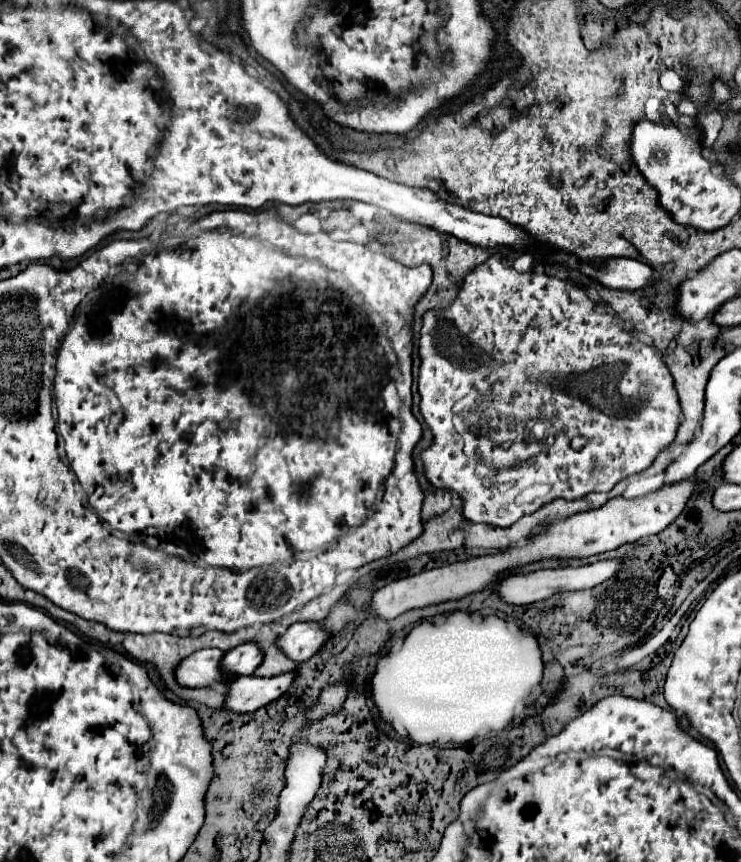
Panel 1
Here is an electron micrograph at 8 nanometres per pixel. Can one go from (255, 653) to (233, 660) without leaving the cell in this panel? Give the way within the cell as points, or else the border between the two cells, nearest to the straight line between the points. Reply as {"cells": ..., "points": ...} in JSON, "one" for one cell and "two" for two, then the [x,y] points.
{"cells":"one","points":[[242,665],[234,667]]}

